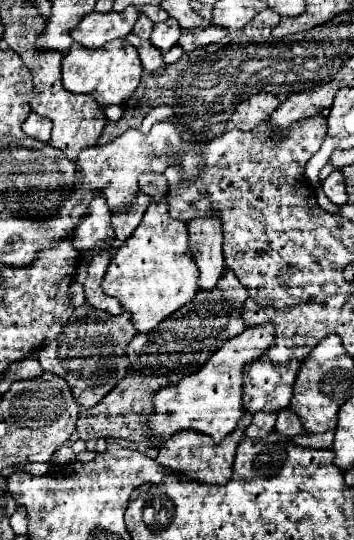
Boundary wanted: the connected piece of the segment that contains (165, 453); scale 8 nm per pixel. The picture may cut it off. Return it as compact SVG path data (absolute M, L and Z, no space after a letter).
M243 416L239 420L239 426L227 436L223 438L221 444L213 442L211 436L207 434L201 434L201 432L191 432L191 430L183 430L183 432L177 432L175 436L171 436L163 448L159 450L159 456L157 456L157 462L165 468L171 468L173 472L181 472L181 474L187 474L187 478L193 478L193 480L199 480L199 482L205 482L205 484L227 484L231 474L233 474L233 460L235 460L235 450L239 446L239 442L243 440L243 434L245 434L245 428L251 424L251 418L253 416Z

